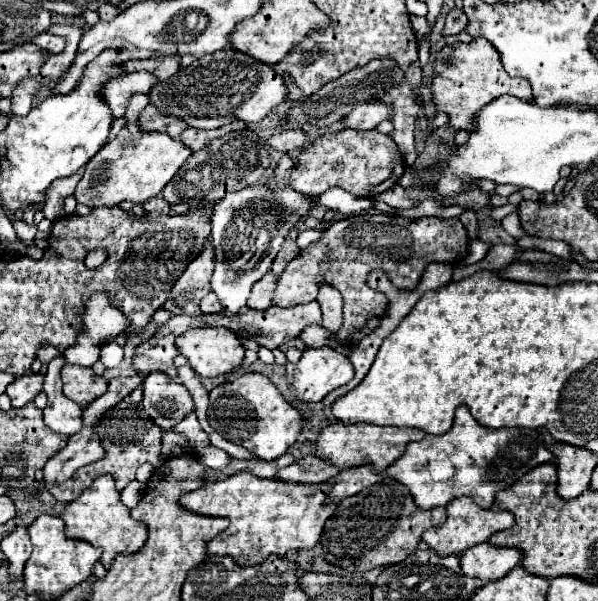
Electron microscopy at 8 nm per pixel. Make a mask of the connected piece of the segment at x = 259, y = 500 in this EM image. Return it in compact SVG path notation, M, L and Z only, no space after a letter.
M240 471L234 473L226 479L212 481L196 491L184 493L180 497L180 503L184 503L186 509L200 513L200 515L214 515L214 517L228 517L230 527L224 529L218 537L214 537L208 543L208 553L210 555L232 555L238 559L238 563L262 563L268 555L276 553L284 557L288 551L298 551L298 549L312 549L324 529L326 519L332 515L336 509L334 503L328 501L328 493L332 491L332 483L286 483L280 479L262 479L256 477L250 471Z

